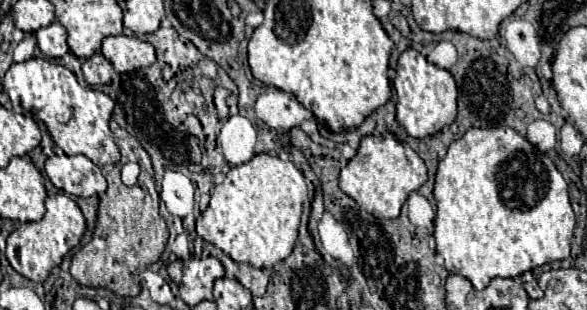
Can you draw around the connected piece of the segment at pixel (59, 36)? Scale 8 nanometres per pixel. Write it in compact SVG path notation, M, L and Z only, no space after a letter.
M53 21L49 27L39 29L37 33L37 45L49 59L59 59L65 53L69 53L67 47L67 31L59 21Z

